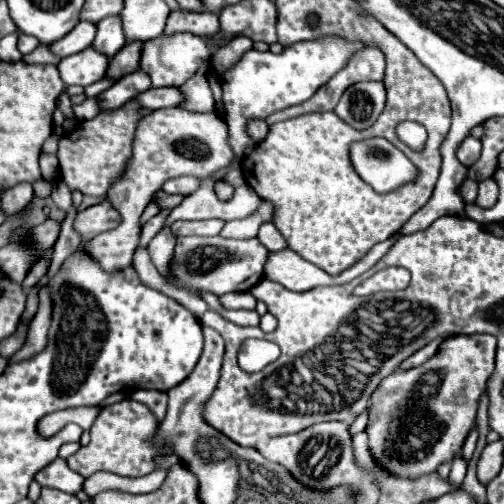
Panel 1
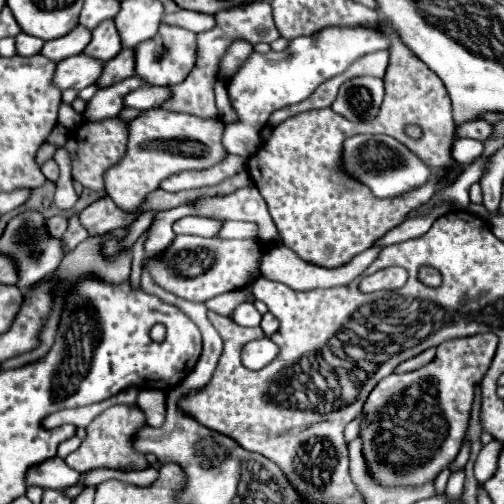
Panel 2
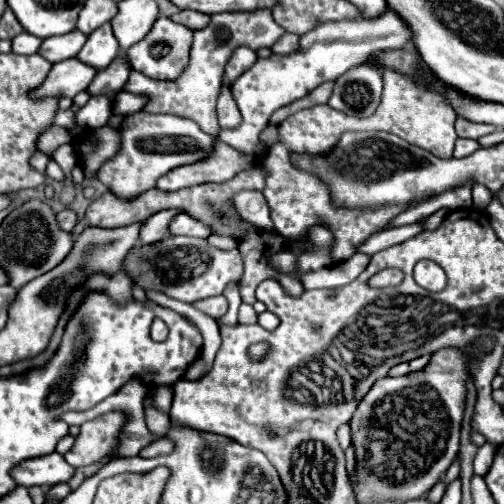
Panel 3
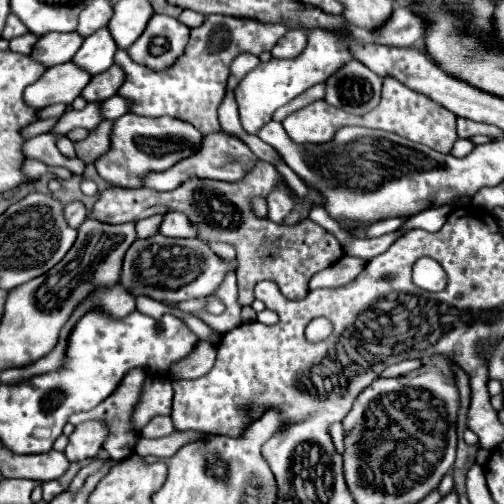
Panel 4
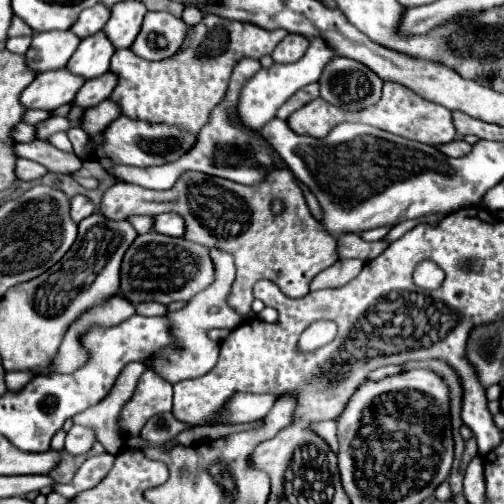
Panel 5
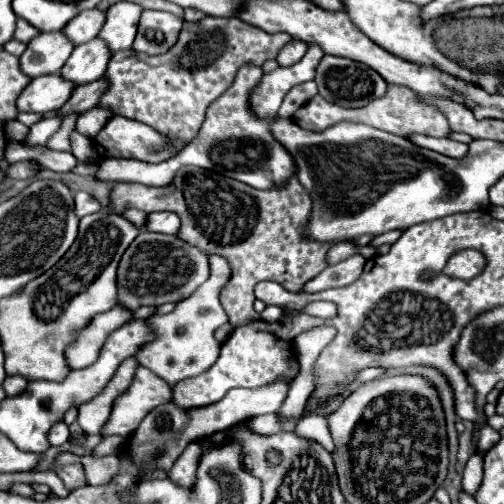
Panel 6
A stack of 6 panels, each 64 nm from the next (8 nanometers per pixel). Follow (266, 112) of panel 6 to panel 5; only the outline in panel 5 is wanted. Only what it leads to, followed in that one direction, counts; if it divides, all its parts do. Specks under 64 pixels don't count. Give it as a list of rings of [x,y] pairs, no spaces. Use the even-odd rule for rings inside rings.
[[[316,38],[316,40],[310,40],[310,48],[306,50],[306,54],[300,60],[296,60],[292,64],[278,64],[276,62],[270,68],[260,68],[260,72],[256,72],[256,76],[246,80],[246,84],[240,90],[240,100],[238,100],[240,122],[250,130],[260,130],[266,122],[270,122],[276,116],[276,110],[298,88],[304,88],[312,82],[318,82],[318,78],[322,76],[324,64],[328,64],[328,60],[332,60],[332,56],[338,56],[338,54],[332,52],[332,48],[328,48],[328,44],[324,44],[324,40]]]

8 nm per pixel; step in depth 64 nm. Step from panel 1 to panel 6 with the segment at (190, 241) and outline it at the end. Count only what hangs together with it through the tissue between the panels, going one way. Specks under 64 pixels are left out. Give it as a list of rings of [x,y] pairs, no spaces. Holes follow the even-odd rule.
[[[142,230],[124,252],[118,266],[118,300],[128,310],[140,306],[160,306],[188,298],[204,280],[208,280],[208,256],[178,236]]]

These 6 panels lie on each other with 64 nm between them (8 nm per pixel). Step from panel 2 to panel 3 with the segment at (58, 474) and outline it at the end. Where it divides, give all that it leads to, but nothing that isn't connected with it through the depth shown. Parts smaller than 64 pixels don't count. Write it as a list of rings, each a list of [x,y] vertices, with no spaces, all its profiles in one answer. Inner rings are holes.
[[[52,452],[42,458],[24,460],[14,472],[14,480],[26,488],[32,486],[56,486],[60,482],[68,482],[74,476],[74,468],[60,456]]]

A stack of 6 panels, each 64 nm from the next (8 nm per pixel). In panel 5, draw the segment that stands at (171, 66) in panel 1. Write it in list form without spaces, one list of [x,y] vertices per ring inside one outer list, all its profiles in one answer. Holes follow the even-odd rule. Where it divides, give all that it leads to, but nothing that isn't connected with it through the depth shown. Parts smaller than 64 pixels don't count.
[[[148,12],[132,52],[144,60],[166,60],[180,50],[188,26],[168,12]]]

